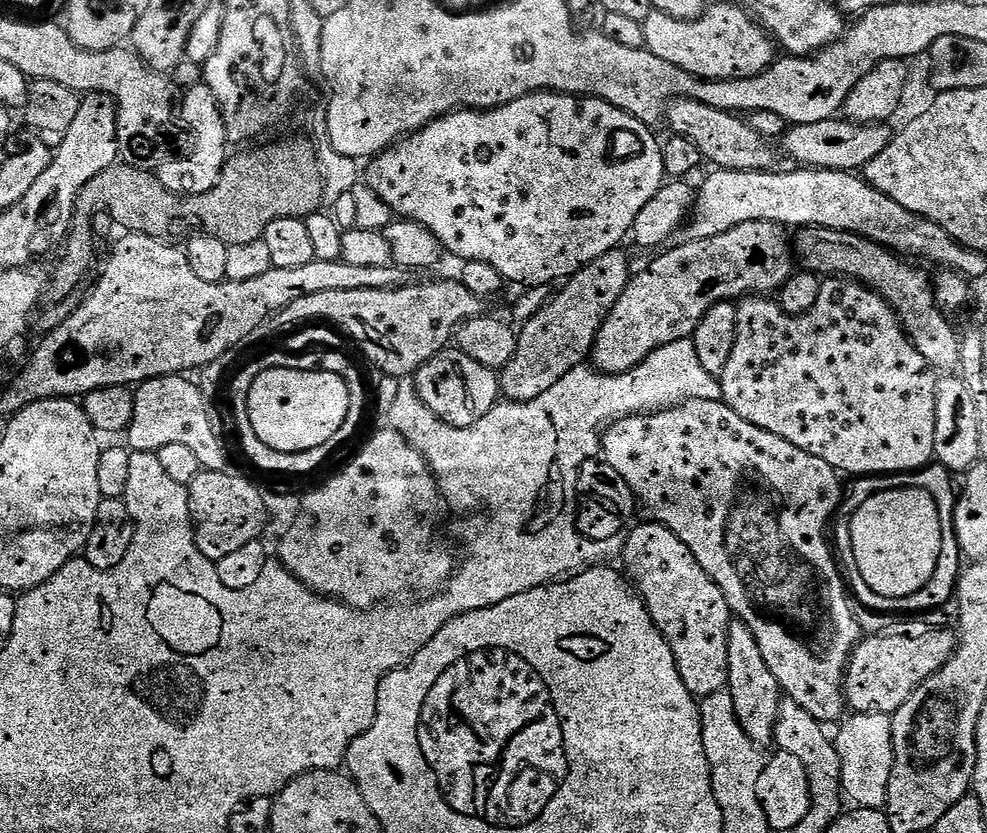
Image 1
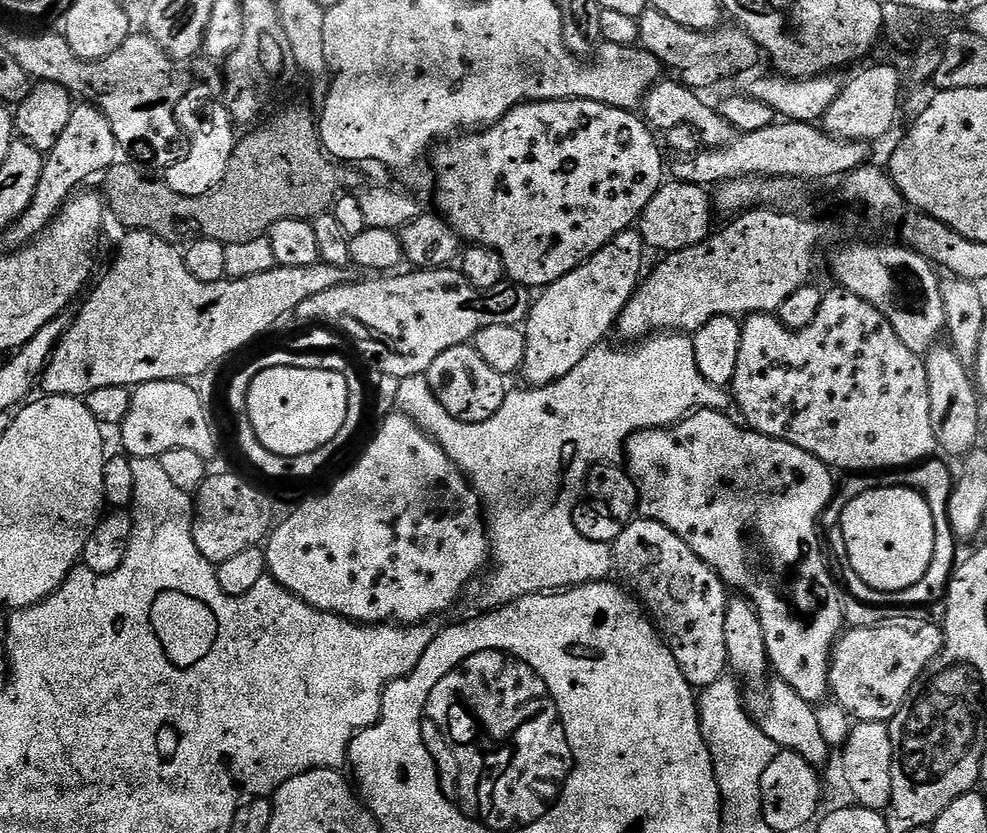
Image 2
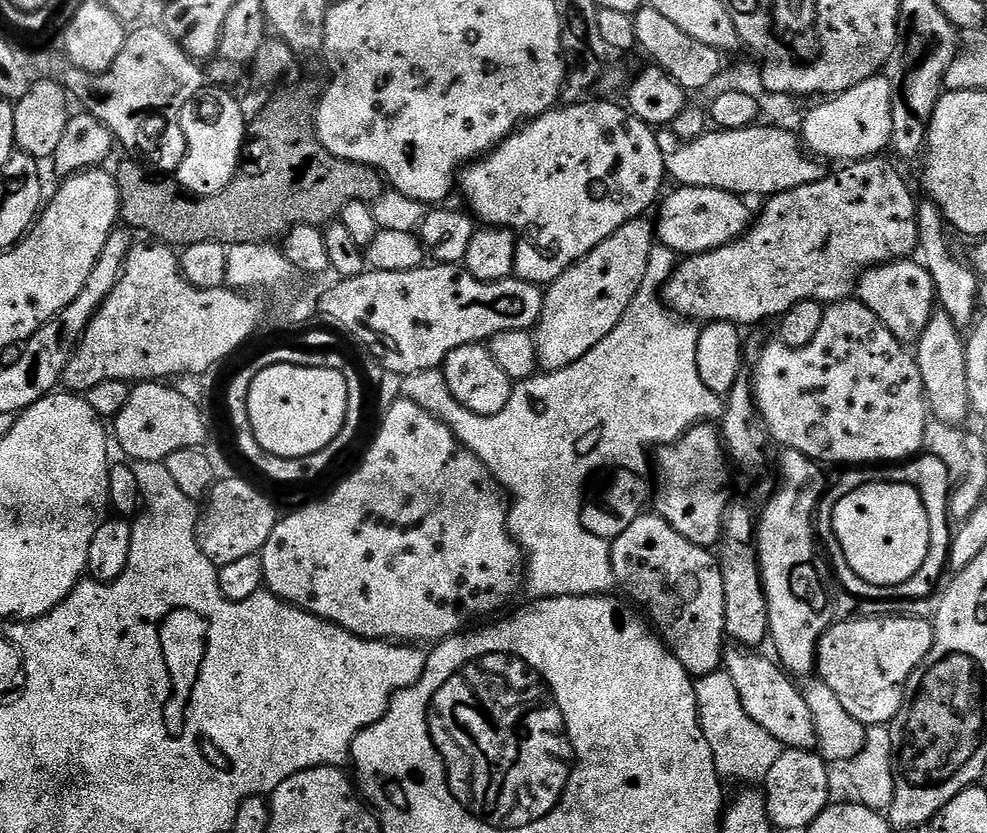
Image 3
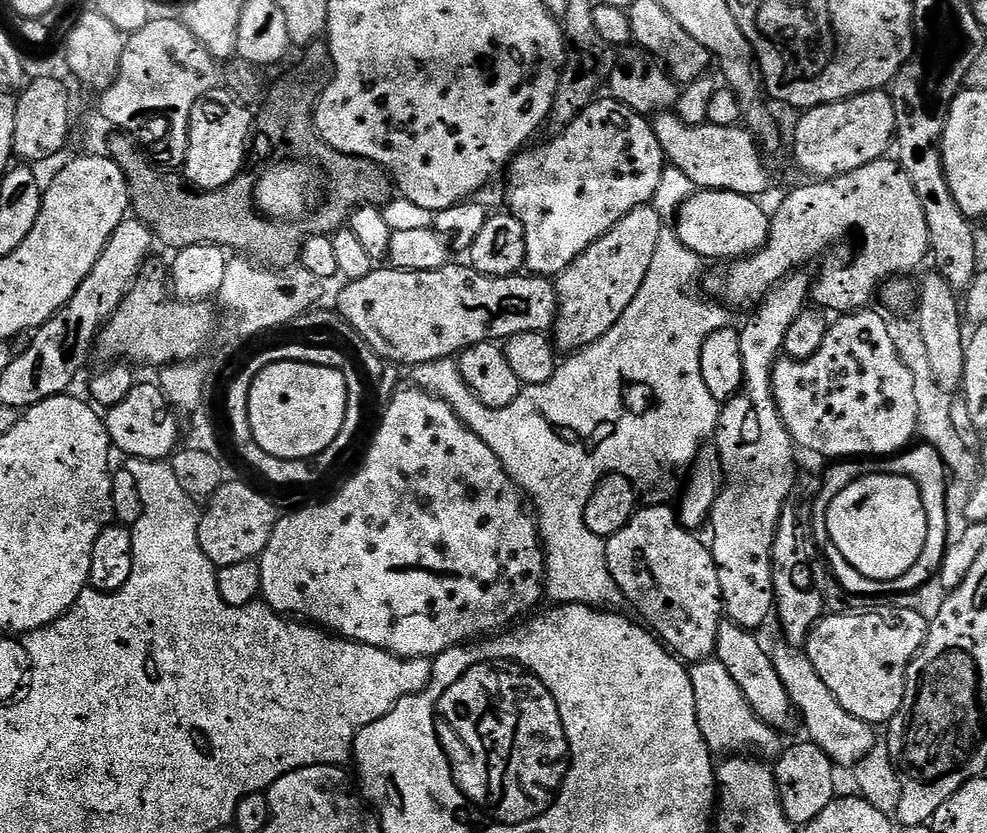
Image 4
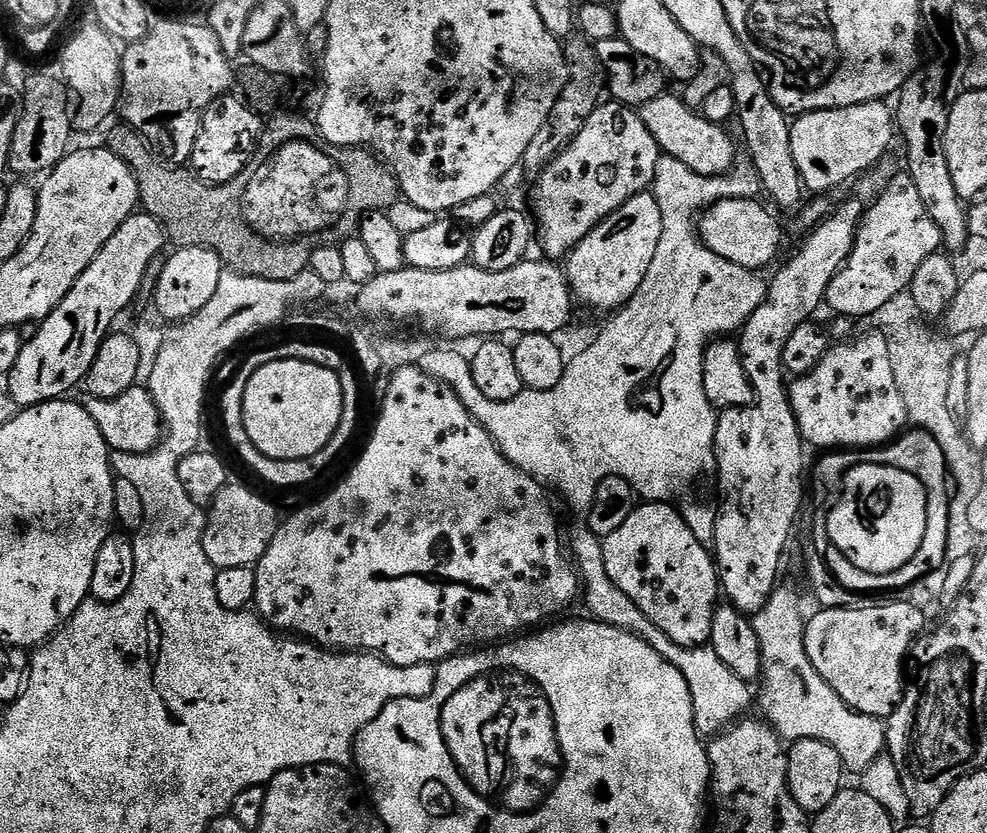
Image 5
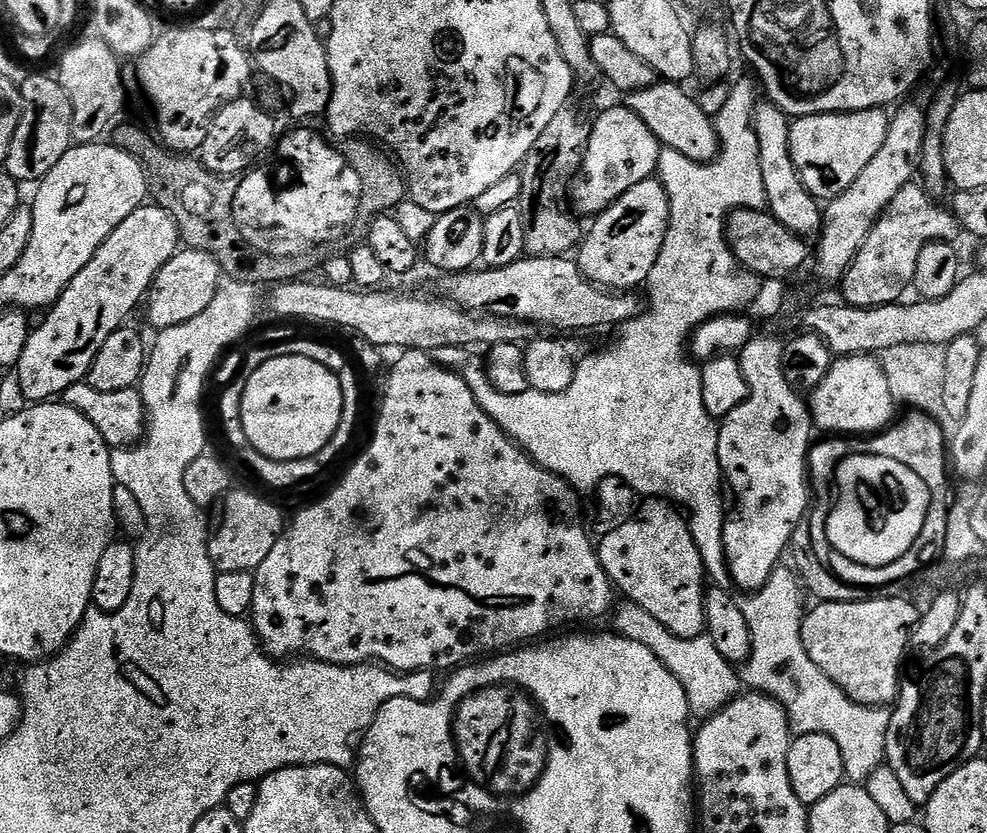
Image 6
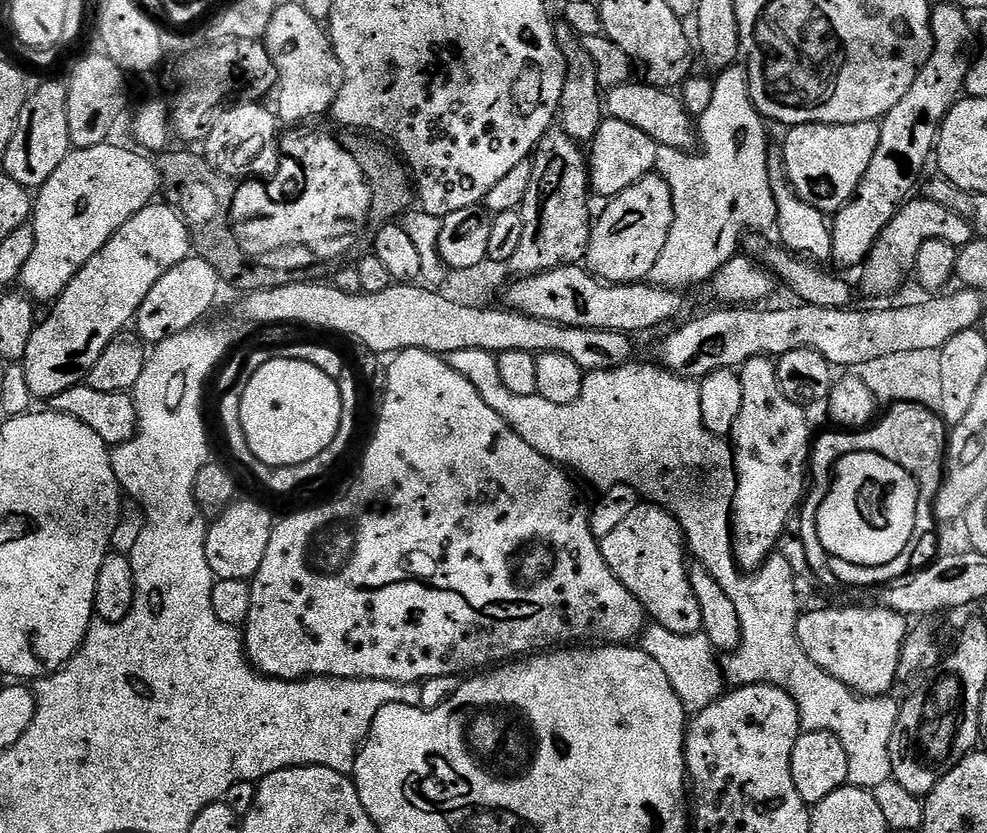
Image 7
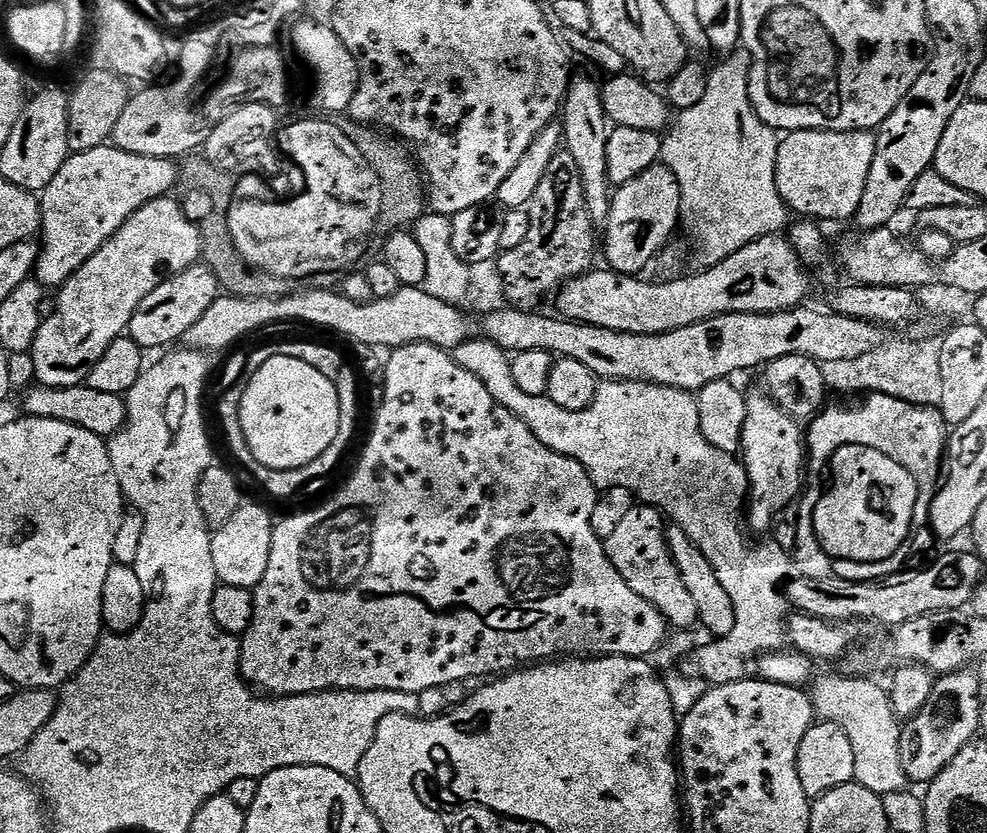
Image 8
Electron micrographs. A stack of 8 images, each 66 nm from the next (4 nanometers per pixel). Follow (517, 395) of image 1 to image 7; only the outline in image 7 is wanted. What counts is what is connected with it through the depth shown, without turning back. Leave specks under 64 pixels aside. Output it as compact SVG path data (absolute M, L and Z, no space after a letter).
M649 174L634 182L626 190L607 201L604 213L595 217L592 226L592 237L588 243L587 267L593 276L607 280L609 284L639 284L647 281L654 270L654 262L658 262L658 254L662 254L662 246L666 246L666 238L670 238L670 226L674 222L674 202L670 186L659 174Z

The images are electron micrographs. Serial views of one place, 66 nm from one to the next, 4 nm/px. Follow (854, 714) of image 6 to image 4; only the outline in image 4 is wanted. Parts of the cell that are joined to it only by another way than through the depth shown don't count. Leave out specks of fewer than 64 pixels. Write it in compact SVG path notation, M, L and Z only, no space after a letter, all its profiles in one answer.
M783 646L777 652L771 653L774 666L778 670L778 678L782 678L782 686L786 686L786 694L790 694L792 706L796 709L799 719L802 721L802 728L808 731L807 739L817 744L827 756L832 759L837 769L855 769L872 752L873 746L878 743L876 736L877 729L873 725L862 722L862 718L854 718L826 690L826 682L818 678L818 670L808 661L807 655L799 647Z

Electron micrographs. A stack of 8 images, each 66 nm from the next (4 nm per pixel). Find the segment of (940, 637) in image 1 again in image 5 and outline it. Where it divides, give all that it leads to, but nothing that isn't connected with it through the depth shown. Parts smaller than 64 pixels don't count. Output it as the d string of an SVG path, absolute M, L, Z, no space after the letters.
M896 600L893 604L872 604L869 608L828 609L821 607L813 616L807 617L802 637L806 646L806 654L826 678L826 682L856 712L867 716L873 716L879 720L887 721L889 716L896 713L896 707L902 703L906 695L906 683L904 684L904 659L916 640L916 635L924 628L924 612L916 604L907 604L904 600Z

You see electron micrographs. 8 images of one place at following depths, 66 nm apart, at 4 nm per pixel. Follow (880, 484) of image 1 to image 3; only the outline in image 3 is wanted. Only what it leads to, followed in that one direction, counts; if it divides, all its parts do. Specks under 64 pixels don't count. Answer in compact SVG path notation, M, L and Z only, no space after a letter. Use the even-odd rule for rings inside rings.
M917 454L899 462L848 466L837 472L840 473L837 474L836 481L833 484L831 481L827 485L820 501L819 509L814 517L814 527L818 533L819 543L823 547L824 544L828 547L828 556L832 559L832 568L836 571L837 578L842 582L840 584L853 596L864 602L865 600L924 600L927 596L934 595L933 597L935 597L945 579L944 572L949 571L948 551L952 549L952 537L954 535L954 528L950 523L954 477L950 474L950 470L946 470L946 462L942 462L942 458L937 456ZM879 480L886 480L890 484L908 484L918 490L918 494L926 506L926 514L930 522L930 534L932 535L932 550L926 558L923 572L914 574L912 580L902 582L893 588L879 588L862 578L858 578L858 574L854 574L854 570L850 570L850 562L846 562L846 554L842 554L842 546L834 534L834 518L832 517L834 506L838 506L838 502L842 502L842 498L846 498L846 494L854 494L854 490L858 490L864 484L876 484ZM940 579L942 579L941 584ZM936 587L938 587L937 592Z

